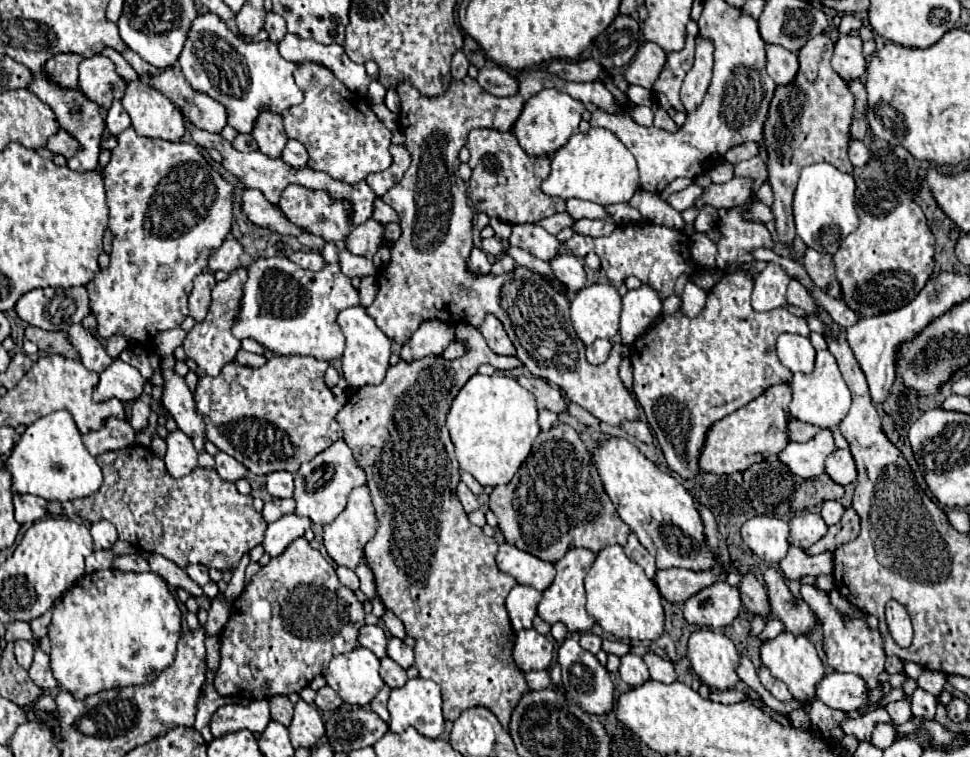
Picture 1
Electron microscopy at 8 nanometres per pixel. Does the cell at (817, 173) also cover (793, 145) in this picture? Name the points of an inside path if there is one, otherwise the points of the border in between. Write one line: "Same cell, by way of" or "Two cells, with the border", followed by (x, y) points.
Two cells, with the border (796, 236), (792, 203), (801, 170), (811, 164), (828, 162), (841, 172), (855, 175)

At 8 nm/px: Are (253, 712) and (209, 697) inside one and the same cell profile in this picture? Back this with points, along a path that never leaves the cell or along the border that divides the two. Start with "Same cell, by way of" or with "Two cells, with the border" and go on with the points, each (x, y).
Two cells, with the border (214, 738), (214, 736), (211, 734), (210, 729), (211, 716), (213, 716), (213, 714), (217, 711), (217, 708), (225, 706), (225, 704), (240, 703)

